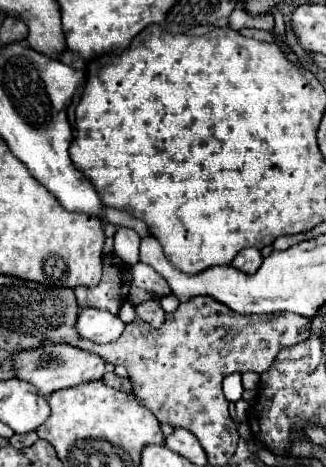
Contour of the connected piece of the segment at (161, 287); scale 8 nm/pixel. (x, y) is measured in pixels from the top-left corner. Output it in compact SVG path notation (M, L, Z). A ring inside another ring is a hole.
M142 262L132 266L132 284L136 284L140 290L158 294L158 298L164 298L164 296L170 294L170 288L166 286L166 280L156 270L152 270L150 266L146 266Z

